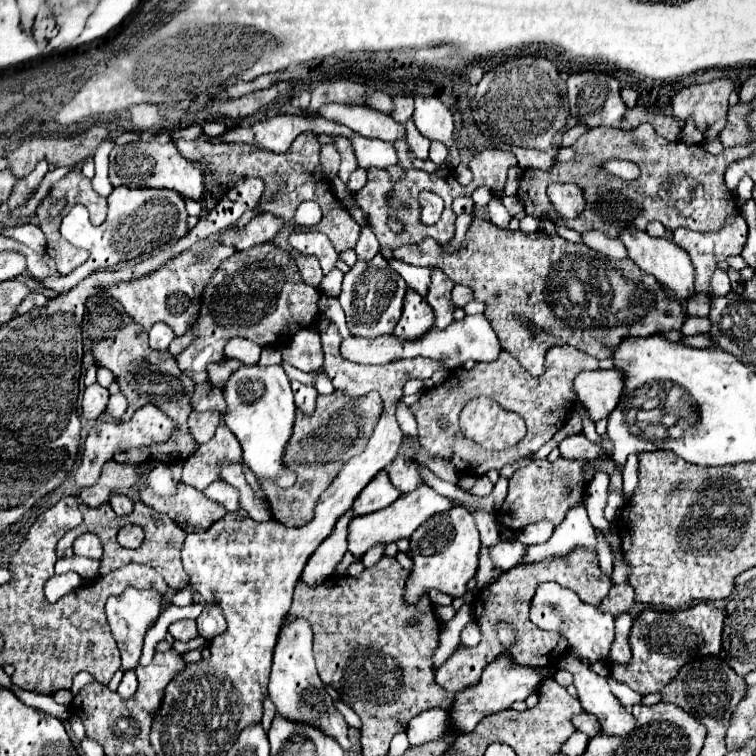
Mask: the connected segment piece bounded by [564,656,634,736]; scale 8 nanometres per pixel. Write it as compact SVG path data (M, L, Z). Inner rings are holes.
M566 656L564 662L564 668L574 676L574 686L578 690L582 708L600 720L602 732L620 736L628 734L634 728L634 716L624 710L624 706L610 692L606 678L598 676L590 666L586 666L586 662L572 656Z

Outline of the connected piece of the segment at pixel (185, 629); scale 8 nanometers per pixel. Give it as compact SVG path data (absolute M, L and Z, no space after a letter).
M178 620L174 624L170 624L168 632L174 636L174 640L182 640L182 642L188 642L192 638L198 636L196 632L196 620Z

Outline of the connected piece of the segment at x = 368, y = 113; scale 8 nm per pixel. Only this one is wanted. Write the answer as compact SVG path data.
M328 104L320 110L320 116L340 122L360 136L380 138L380 140L388 140L388 142L406 138L406 124L400 124L394 118L386 116L384 112L372 110L368 106Z

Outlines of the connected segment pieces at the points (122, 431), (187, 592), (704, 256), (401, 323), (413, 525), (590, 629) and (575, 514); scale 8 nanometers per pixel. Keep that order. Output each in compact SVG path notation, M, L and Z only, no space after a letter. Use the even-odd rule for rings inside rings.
M151 403L138 409L128 422L100 422L100 424L96 424L88 432L88 438L84 442L84 450L82 450L82 456L80 456L76 474L74 474L76 486L80 490L94 486L98 482L100 474L102 474L104 464L110 462L110 460L114 460L114 454L126 452L126 450L132 450L132 448L168 442L172 438L174 430L176 428L174 428L172 418L166 416L166 414L162 414L162 410L158 410L158 407Z
M186 586L182 590L178 590L174 594L174 598L166 598L162 594L158 594L156 590L134 590L128 588L122 596L112 596L106 602L106 614L108 614L108 622L110 622L110 630L118 642L120 654L122 654L122 670L134 670L138 666L140 654L142 654L142 642L144 642L144 634L146 630L152 626L152 620L156 620L164 608L164 604L174 602L176 606L190 606L194 602L196 592L192 590L192 586Z
M734 214L726 220L724 228L718 232L710 232L710 234L702 234L702 232L694 232L694 230L686 230L686 228L678 228L674 232L674 242L684 248L694 264L694 274L696 274L696 292L700 294L708 294L708 280L712 276L712 272L716 270L716 264L720 260L726 260L728 256L736 256L742 252L742 246L746 244L746 234L748 234L748 226L746 220L740 214Z
M414 290L406 292L404 316L398 320L392 336L402 340L422 338L434 326L434 310L430 304Z
M422 484L418 486L416 490L408 492L408 494L402 494L392 506L384 508L384 510L378 510L374 514L366 514L366 516L356 516L352 518L350 522L350 534L348 534L348 550L356 556L364 554L368 548L372 548L374 544L382 542L382 544L388 544L388 542L396 542L400 538L410 538L412 532L426 520L430 518L432 514L436 512L444 512L444 510L450 510L454 506L454 500L448 498L448 496L442 496L442 494L436 494L434 488Z
M554 582L540 584L530 608L530 620L542 630L554 630L568 640L568 650L578 654L582 660L596 662L606 658L608 642L614 642L614 624L616 618L610 612L602 612L596 606L584 604L572 590L562 588Z
M584 506L571 508L562 523L555 527L548 542L528 548L530 554L526 554L520 565L564 557L576 548L584 548L594 554L598 552L598 534L590 524Z

